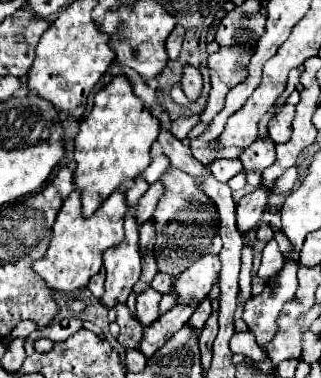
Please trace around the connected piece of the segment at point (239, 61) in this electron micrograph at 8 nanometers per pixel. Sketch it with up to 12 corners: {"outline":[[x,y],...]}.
{"outline":[[225,47],[209,57],[209,103],[189,139],[223,109],[227,91],[247,77],[249,57]]}

